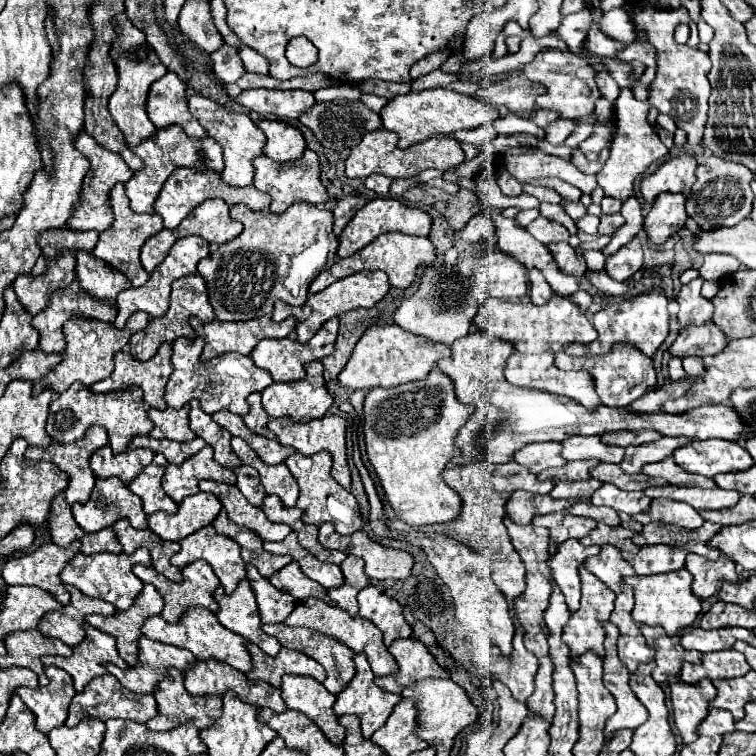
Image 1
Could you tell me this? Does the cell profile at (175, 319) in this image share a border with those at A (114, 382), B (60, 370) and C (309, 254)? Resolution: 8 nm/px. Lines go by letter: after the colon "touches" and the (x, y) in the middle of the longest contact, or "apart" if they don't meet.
A: touches (147, 359)
B: touches (137, 331)
C: touches (207, 293)

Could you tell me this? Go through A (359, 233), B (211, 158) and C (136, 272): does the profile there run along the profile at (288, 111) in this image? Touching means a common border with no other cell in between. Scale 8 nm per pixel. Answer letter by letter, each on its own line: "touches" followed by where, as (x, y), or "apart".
A: apart
B: apart
C: apart

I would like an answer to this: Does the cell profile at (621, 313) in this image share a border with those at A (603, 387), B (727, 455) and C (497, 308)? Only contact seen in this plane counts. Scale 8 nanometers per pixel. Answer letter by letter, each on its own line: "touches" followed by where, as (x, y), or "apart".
A: touches (610, 350)
B: apart
C: touches (585, 343)

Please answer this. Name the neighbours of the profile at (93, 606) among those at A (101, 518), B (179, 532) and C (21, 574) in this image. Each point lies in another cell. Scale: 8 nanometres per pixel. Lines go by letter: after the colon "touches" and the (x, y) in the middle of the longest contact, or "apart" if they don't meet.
A: apart
B: apart
C: touches (69, 595)

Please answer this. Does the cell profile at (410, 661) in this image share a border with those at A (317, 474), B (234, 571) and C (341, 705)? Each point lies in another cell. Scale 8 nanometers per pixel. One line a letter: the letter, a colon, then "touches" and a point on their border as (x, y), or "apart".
A: apart
B: apart
C: touches (384, 689)

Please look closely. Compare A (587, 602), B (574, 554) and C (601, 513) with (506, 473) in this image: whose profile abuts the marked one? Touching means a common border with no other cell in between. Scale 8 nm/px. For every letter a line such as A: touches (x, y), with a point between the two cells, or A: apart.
A: apart
B: apart
C: apart

